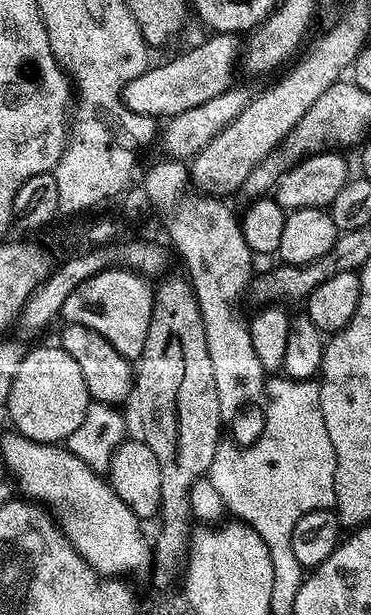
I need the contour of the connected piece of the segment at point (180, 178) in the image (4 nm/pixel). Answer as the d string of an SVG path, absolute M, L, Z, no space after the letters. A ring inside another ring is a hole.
M164 159L150 167L145 175L145 179L141 181L141 186L147 191L147 197L150 200L151 206L155 213L159 213L165 223L165 229L183 263L187 266L185 272L186 278L189 280L191 287L195 291L195 296L199 302L201 309L201 317L205 325L205 341L209 345L209 361L213 361L213 381L217 381L217 397L219 398L219 408L223 414L226 426L231 426L230 438L239 445L250 445L258 439L259 435L263 432L263 413L265 410L265 372L261 361L257 361L257 353L253 353L253 341L249 337L249 326L246 322L243 323L235 316L235 301L238 299L239 294L248 290L249 284L253 278L253 270L251 271L251 261L255 259L253 252L248 247L248 243L244 239L243 228L237 215L234 215L232 209L225 203L222 198L216 196L206 196L202 193L194 193L195 195L186 195L186 187L190 186L190 168L180 160Z

